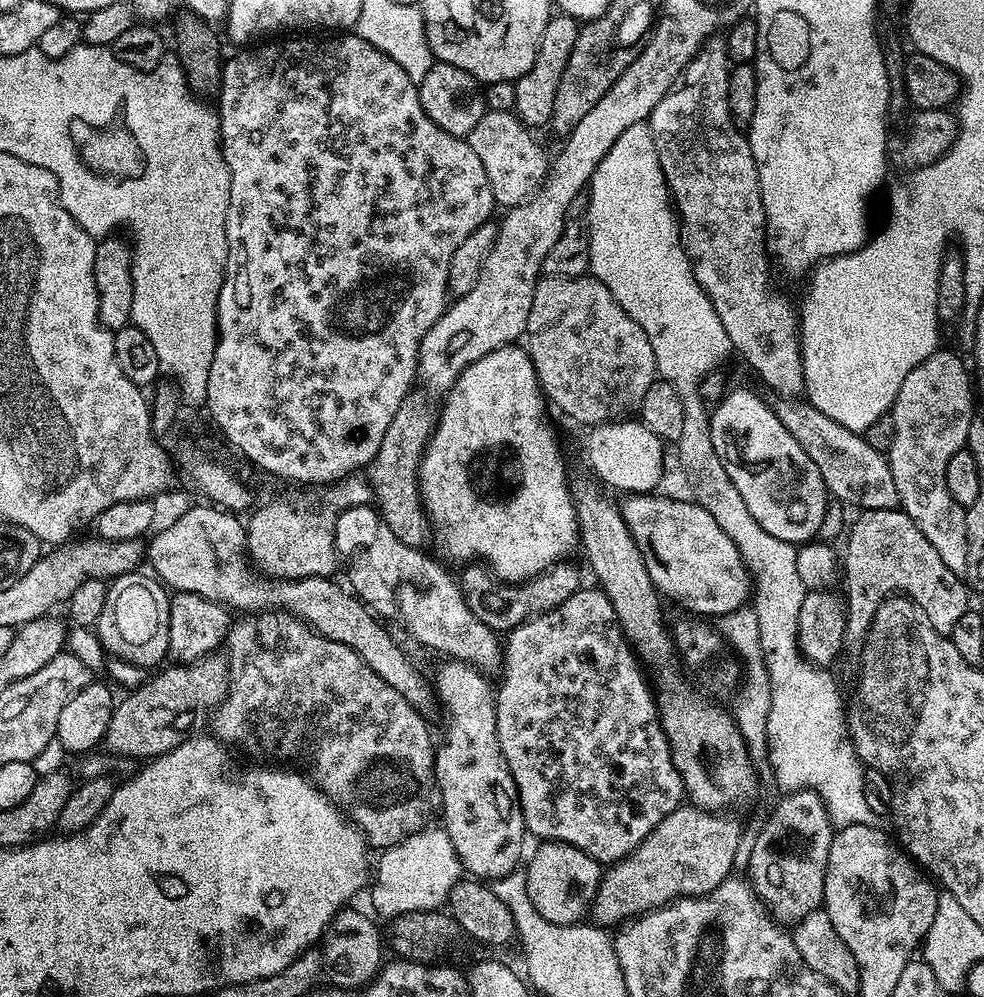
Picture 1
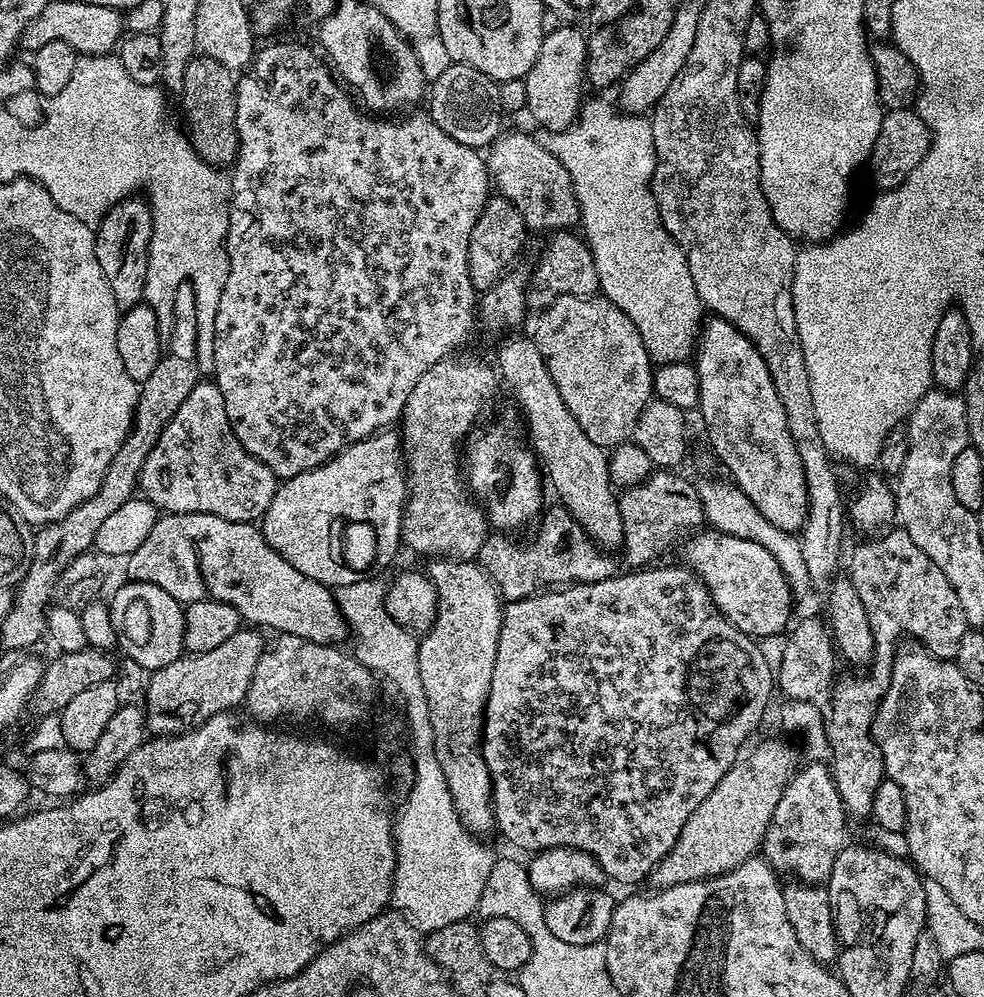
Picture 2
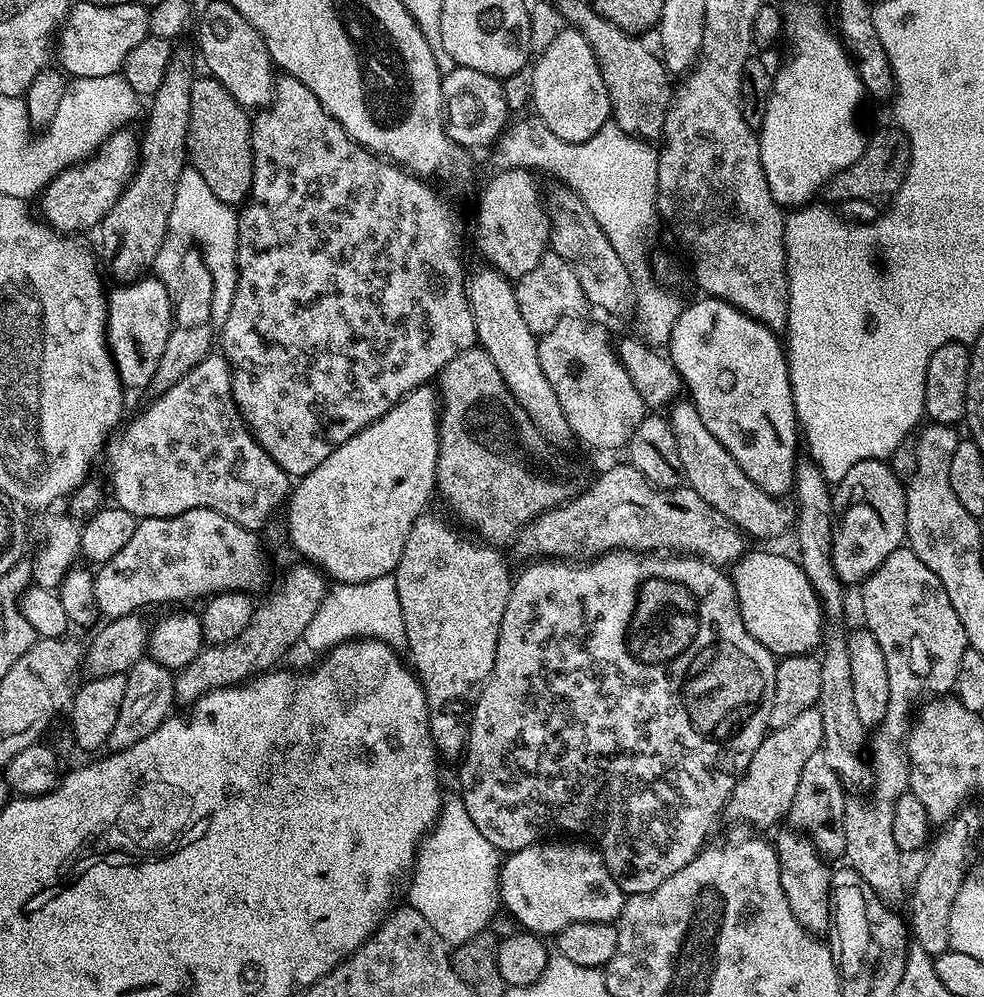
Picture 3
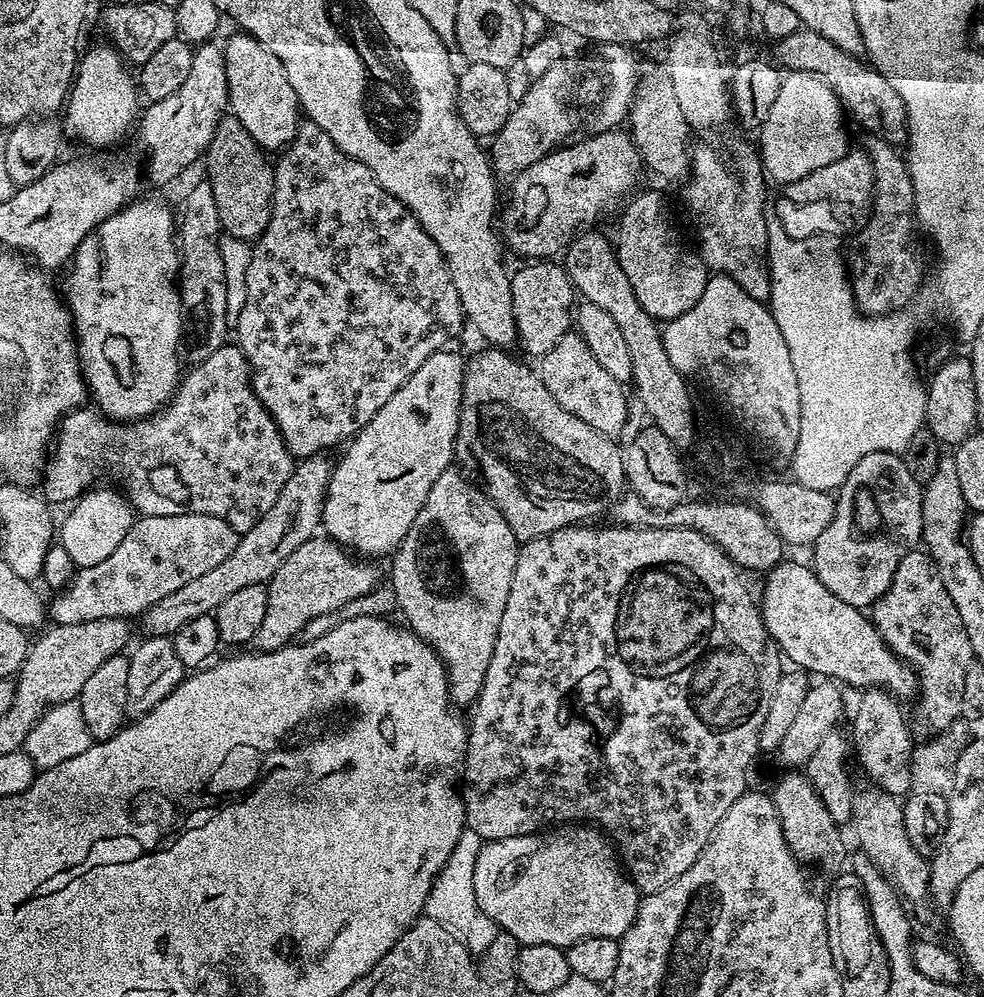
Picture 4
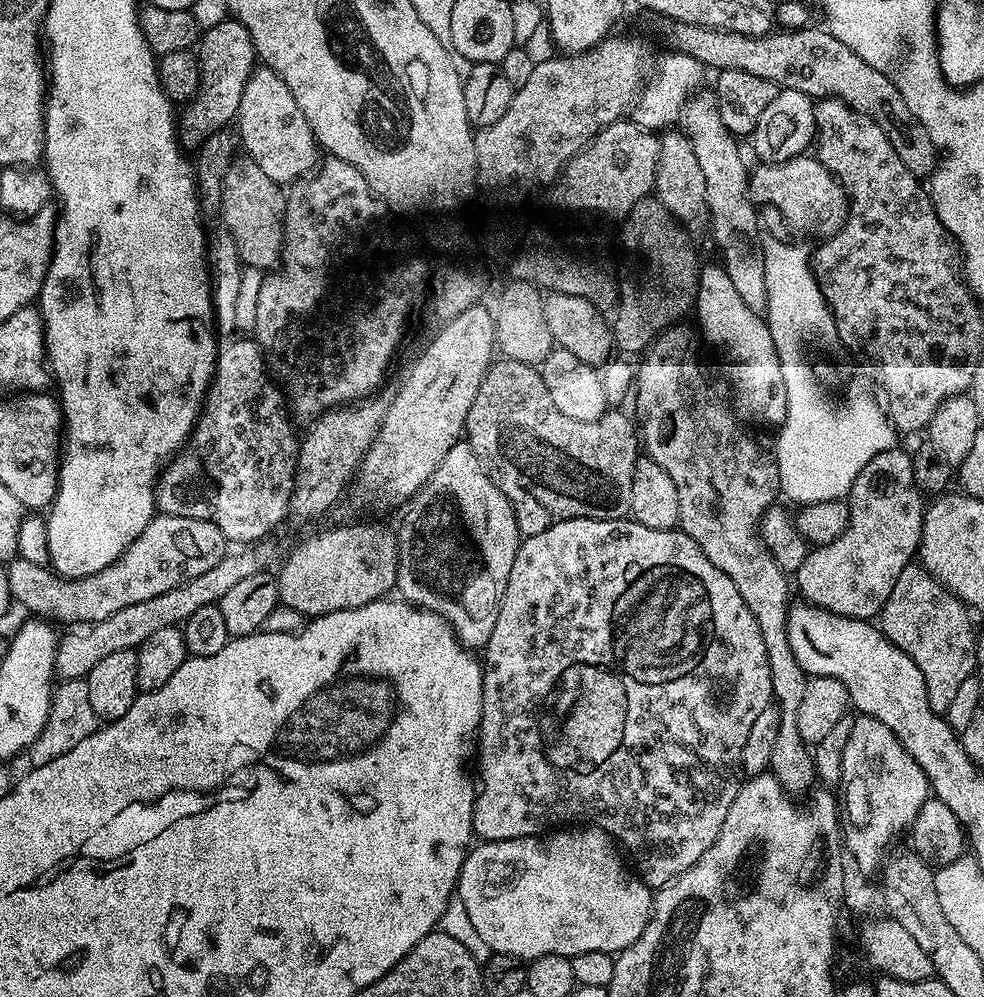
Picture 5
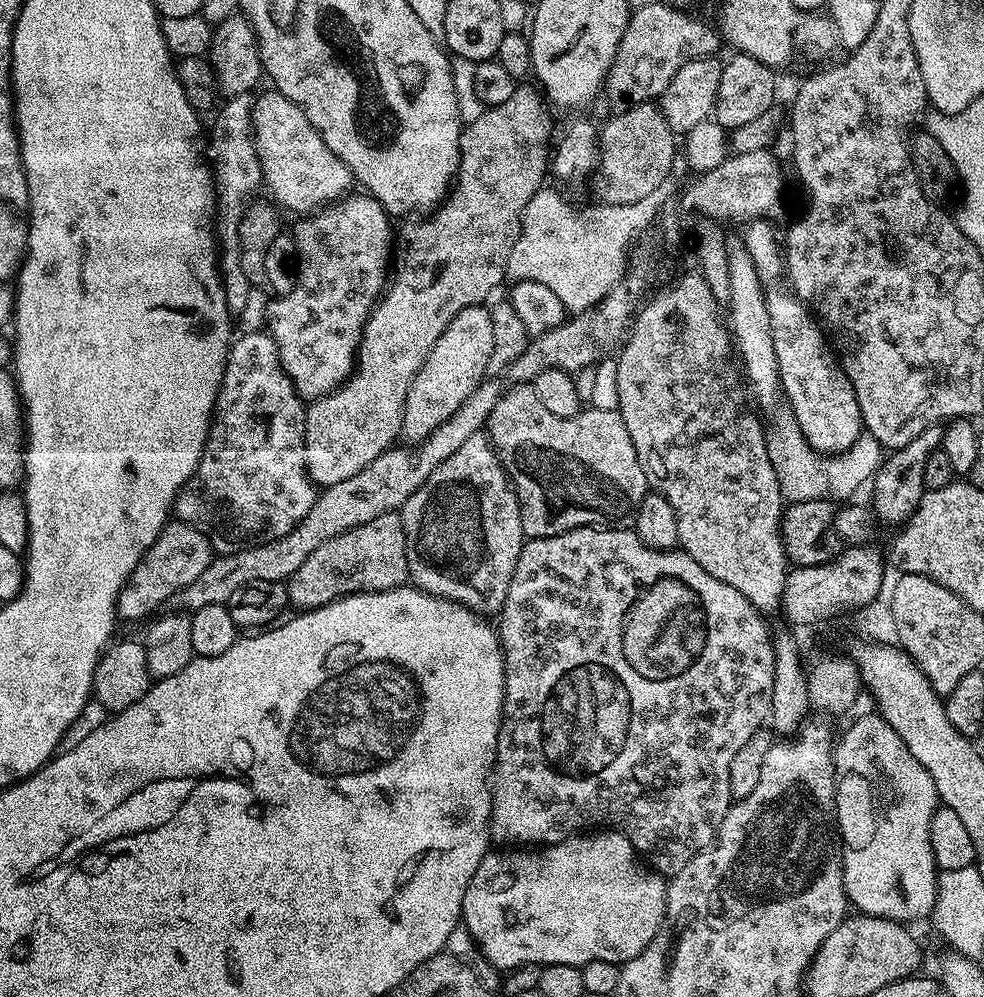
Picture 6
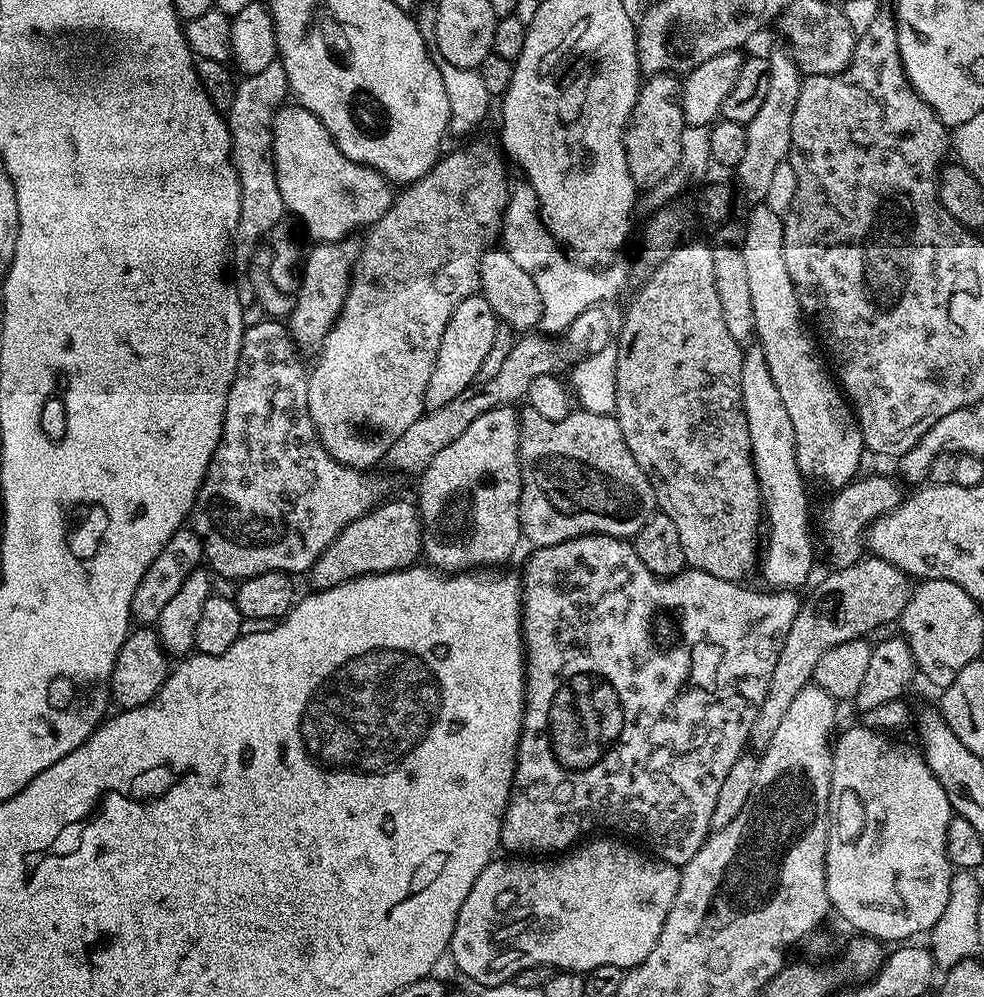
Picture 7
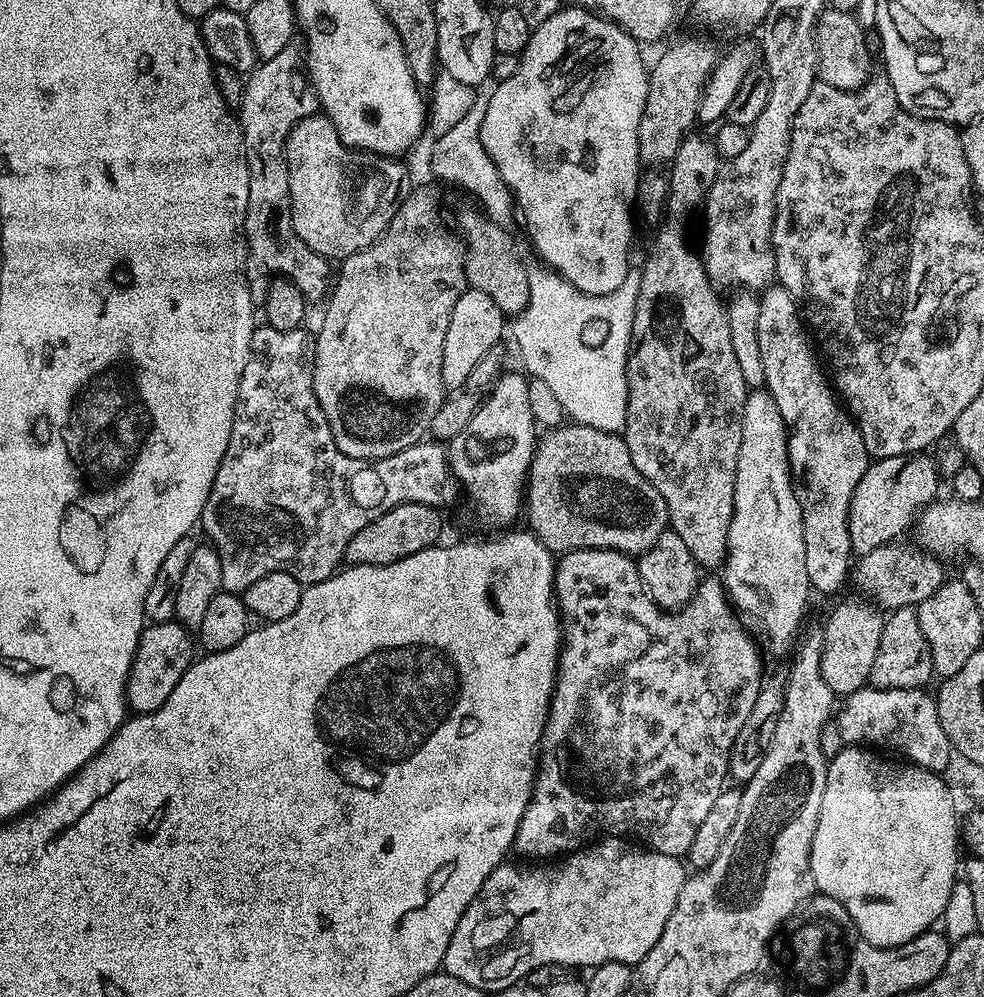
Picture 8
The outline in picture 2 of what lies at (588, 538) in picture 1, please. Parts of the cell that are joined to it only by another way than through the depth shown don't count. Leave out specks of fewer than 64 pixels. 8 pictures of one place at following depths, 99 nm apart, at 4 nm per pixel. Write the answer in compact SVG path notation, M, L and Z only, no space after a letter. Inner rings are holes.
M520 334L509 335L512 337L500 348L498 372L512 387L524 411L524 420L528 423L527 439L546 473L547 483L548 480L552 483L560 499L557 501L587 530L597 546L604 550L619 549L624 542L624 523L618 492L608 470L609 453L590 442L590 438L586 438L586 430L582 430L574 414L566 410L566 402L562 402L558 386L554 386L554 378L550 378L550 370L546 370L535 339L528 337L527 340L516 335Z

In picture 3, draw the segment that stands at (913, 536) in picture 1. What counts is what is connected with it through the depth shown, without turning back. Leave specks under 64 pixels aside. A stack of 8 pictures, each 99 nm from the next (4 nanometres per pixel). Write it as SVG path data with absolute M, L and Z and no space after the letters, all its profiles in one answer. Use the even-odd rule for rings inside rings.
M902 546L898 550L894 550L894 554L890 554L890 558L886 558L886 562L882 562L882 566L878 566L878 570L874 570L865 579L860 592L860 604L864 607L864 620L866 628L872 632L874 638L878 640L878 646L881 647L882 654L885 655L887 677L892 676L892 684L890 686L890 698L887 712L884 715L883 724L875 725L873 734L871 733L870 739L867 741L866 748L870 753L870 767L872 769L872 787L868 801L863 800L863 795L852 794L848 796L846 802L846 846L844 847L844 856L849 860L851 871L860 875L871 888L873 888L881 900L885 902L893 902L892 900L905 899L906 888L904 892L904 868L900 865L902 853L898 845L894 842L894 826L892 825L892 815L894 814L894 802L906 791L909 791L908 786L908 754L902 747L902 741L905 739L906 733L910 727L910 717L913 715L914 709L917 707L919 696L927 697L929 694L948 694L955 689L956 679L958 678L958 662L962 662L962 654L966 654L968 647L968 639L966 638L966 630L962 630L962 618L958 618L958 610L954 610L953 603L950 602L950 594L946 594L946 586L942 586L942 582L938 582L938 574L934 574L934 570L930 570L930 566L926 566L926 562L922 562L922 558L918 558L918 554L914 554L911 548Z

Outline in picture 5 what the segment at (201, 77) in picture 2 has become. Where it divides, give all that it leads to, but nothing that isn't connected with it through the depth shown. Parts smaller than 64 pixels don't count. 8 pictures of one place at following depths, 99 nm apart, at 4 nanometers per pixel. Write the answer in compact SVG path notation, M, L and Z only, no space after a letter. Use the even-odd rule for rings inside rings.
M247 158L232 161L230 170L226 170L218 216L233 236L242 265L261 270L272 270L279 265L287 201L285 189L266 175L258 162Z

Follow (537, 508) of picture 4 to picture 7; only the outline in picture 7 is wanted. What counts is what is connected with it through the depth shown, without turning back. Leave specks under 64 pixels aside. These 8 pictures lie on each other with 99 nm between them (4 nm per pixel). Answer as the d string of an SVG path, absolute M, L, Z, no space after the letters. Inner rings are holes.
M525 407L520 417L520 530L525 541L528 540L536 548L554 546L558 542L573 540L579 536L618 536L634 538L646 526L646 522L656 511L656 495L652 484L646 478L642 466L634 462L634 454L630 454L630 446L626 446L626 438L622 438L622 426L618 426L615 415L594 414L583 410L573 410L562 422L550 422L550 418L542 418L542 414L533 408Z

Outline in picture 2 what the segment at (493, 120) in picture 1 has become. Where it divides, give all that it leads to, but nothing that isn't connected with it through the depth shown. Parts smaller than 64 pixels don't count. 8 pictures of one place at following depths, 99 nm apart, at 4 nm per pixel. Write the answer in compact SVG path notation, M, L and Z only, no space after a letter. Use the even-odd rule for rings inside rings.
M507 132L497 136L486 149L488 175L495 191L513 204L533 233L553 234L575 229L581 223L580 203L566 166L562 166L562 162L558 162L558 158L554 158L554 154L550 154L550 150L546 150L546 146L542 146L535 135L526 136L522 132Z

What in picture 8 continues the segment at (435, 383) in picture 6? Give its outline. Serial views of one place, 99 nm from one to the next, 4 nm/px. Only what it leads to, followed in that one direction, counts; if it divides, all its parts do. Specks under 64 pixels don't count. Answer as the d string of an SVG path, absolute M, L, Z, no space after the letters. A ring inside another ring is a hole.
M471 286L465 288L462 298L454 302L450 326L446 329L446 342L442 346L442 382L445 389L463 389L474 366L482 362L492 346L505 339L503 336L506 336L506 317L502 310L498 310L498 302L482 290Z

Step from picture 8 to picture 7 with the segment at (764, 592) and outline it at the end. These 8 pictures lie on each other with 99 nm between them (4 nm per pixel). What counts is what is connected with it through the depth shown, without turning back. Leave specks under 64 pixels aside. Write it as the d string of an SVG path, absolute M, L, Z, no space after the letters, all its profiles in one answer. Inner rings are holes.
M752 346L745 351L744 361L742 362L742 406L746 414L746 426L750 426L750 446L752 447L752 461L754 462L754 470L758 478L758 486L760 487L760 499L762 501L762 516L766 521L766 539L762 544L762 559L758 564L758 572L764 575L764 580L769 589L772 590L800 590L804 583L809 583L808 575L812 572L812 536L808 533L808 492L806 481L800 474L800 467L796 461L796 443L794 442L794 426L790 422L790 414L786 411L786 405L782 403L782 394L778 394L778 386L774 386L774 378L770 378L770 366L766 366L766 358L764 352L759 346Z

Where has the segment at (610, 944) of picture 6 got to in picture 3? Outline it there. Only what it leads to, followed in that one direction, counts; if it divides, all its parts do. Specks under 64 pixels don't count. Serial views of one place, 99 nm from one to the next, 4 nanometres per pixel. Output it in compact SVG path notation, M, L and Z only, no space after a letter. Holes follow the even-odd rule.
M537 842L526 846L522 850L517 852L507 853L506 859L501 863L500 866L500 898L503 907L506 909L508 907L508 912L517 920L519 927L521 929L535 932L537 934L545 934L544 932L549 932L549 934L555 934L561 932L566 926L571 924L610 924L620 918L620 911L624 908L624 902L626 899L626 894L618 886L618 882L614 882L614 878L610 874L610 870L606 866L604 861L604 855L600 853L599 848L593 846L588 842L572 842L576 844L548 844L552 842Z

